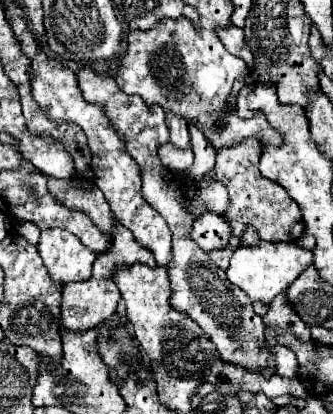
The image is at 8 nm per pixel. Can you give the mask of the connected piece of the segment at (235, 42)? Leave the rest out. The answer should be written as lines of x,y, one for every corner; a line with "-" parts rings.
228,26
228,28
222,28
218,30
218,36
222,40
222,44
226,46
226,50
238,58
242,58
250,68
254,68
254,56
252,56
252,50
250,46
246,44
246,38
244,38
244,30
242,28
236,28
236,26

